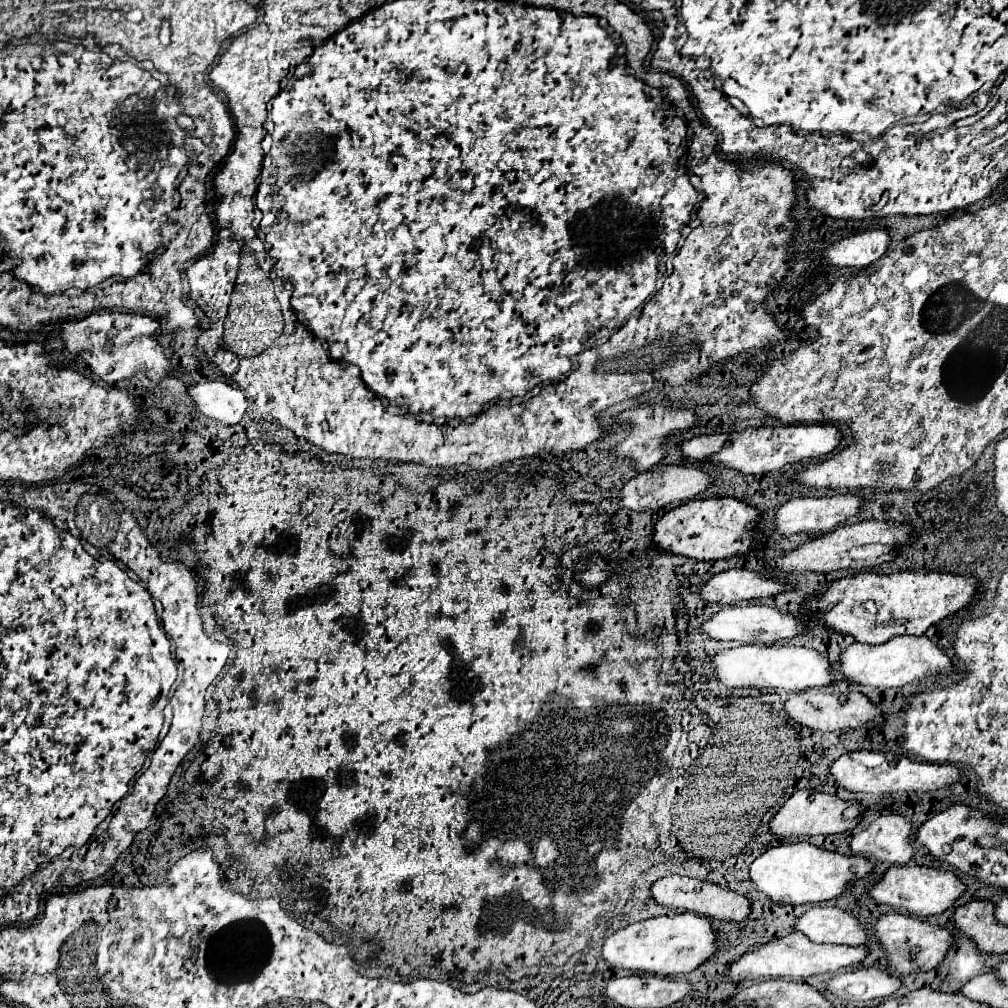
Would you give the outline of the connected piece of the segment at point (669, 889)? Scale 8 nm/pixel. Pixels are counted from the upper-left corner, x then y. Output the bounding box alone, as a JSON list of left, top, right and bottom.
[650,876,750,920]

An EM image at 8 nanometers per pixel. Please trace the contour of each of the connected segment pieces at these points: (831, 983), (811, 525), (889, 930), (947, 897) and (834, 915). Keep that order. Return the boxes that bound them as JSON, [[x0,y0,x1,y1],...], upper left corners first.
[[824,968,900,1000],[774,496,860,536],[872,912,954,976],[868,866,964,918],[796,906,866,946]]

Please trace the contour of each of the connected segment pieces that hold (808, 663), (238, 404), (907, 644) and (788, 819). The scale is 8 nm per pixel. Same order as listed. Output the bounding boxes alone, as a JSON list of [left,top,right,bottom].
[[708,644,834,692],[188,382,246,424],[838,634,952,688],[768,790,860,838]]

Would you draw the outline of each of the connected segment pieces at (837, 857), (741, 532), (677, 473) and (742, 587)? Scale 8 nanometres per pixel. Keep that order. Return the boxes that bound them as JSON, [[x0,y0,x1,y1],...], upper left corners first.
[[750,842,872,906],[652,498,758,560],[620,464,710,512],[698,568,788,604]]

